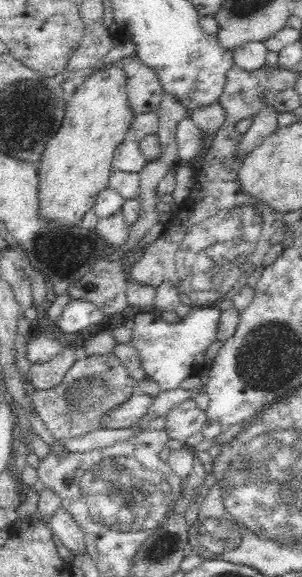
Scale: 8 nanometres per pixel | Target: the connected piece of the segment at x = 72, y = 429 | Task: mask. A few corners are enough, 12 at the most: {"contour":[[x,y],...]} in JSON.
{"contour":[[114,353],[80,354],[63,381],[34,389],[58,443],[101,430],[136,391]]}

